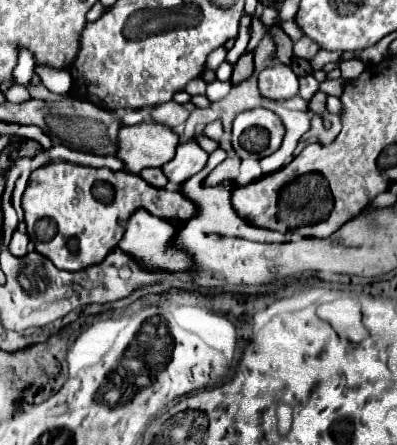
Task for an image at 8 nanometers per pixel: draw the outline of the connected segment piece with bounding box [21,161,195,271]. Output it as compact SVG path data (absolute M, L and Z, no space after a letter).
M53 161L35 169L21 197L25 225L33 239L35 251L51 259L59 269L79 271L99 263L117 247L125 227L121 225L139 207L151 215L179 223L195 215L195 207L183 195L155 189L139 175L127 171L93 169L69 161Z

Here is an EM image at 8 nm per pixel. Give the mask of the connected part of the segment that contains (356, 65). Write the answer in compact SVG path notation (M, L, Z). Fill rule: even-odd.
M359 59L345 61L345 75L342 77L346 80L356 79L364 70L366 65Z

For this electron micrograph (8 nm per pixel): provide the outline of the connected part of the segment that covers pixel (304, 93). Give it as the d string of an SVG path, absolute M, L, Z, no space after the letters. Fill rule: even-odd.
M305 75L305 77L299 79L299 95L305 101L309 101L315 95L317 89L319 89L319 83L317 83L317 79L313 75Z

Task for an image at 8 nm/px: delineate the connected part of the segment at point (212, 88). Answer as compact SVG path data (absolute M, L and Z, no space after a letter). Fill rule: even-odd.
M213 81L207 85L207 95L209 95L209 101L219 101L223 95L227 95L229 91L233 89L233 83L231 81Z

